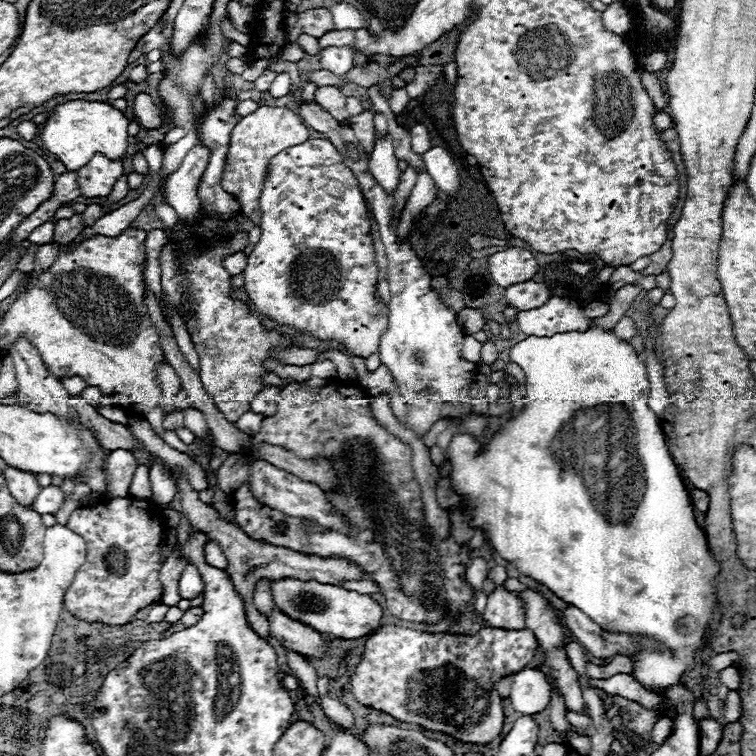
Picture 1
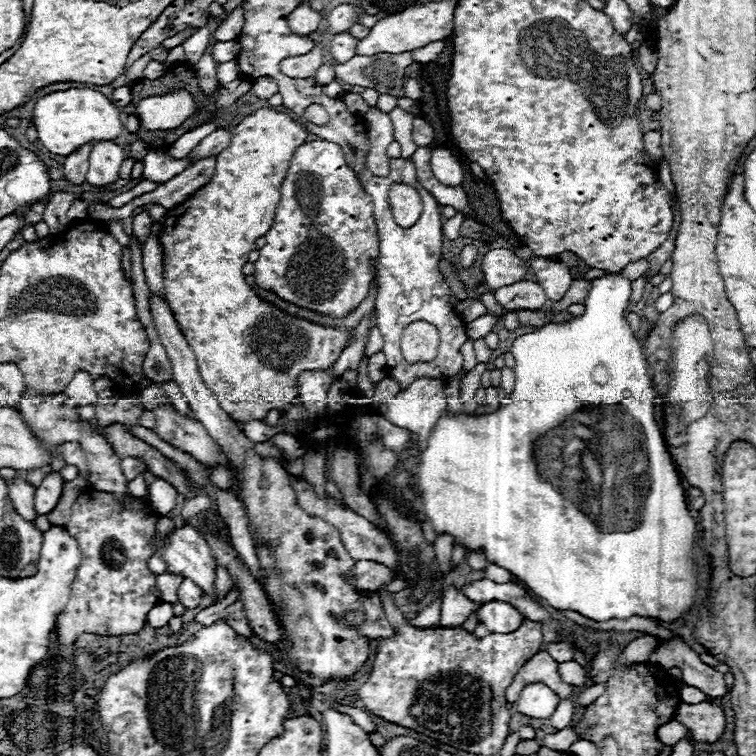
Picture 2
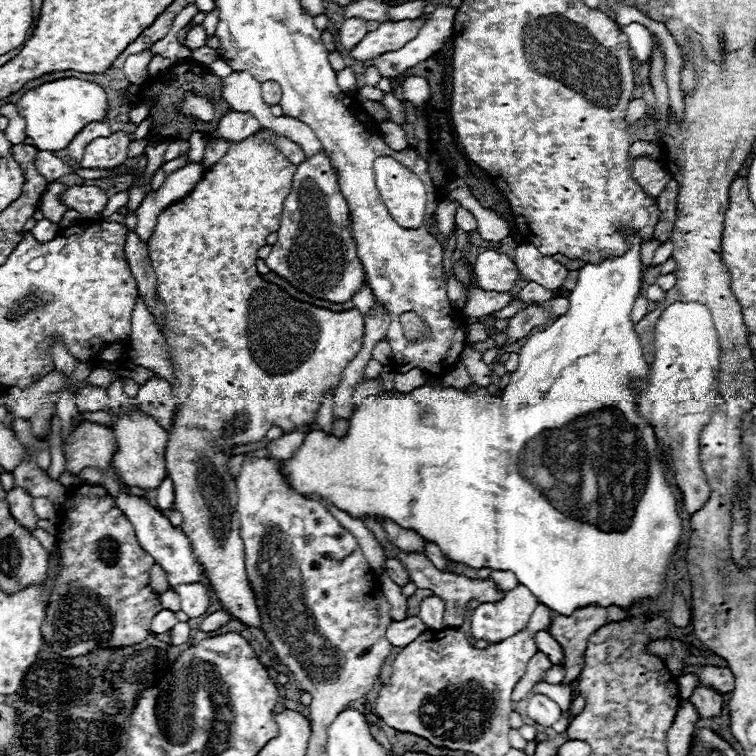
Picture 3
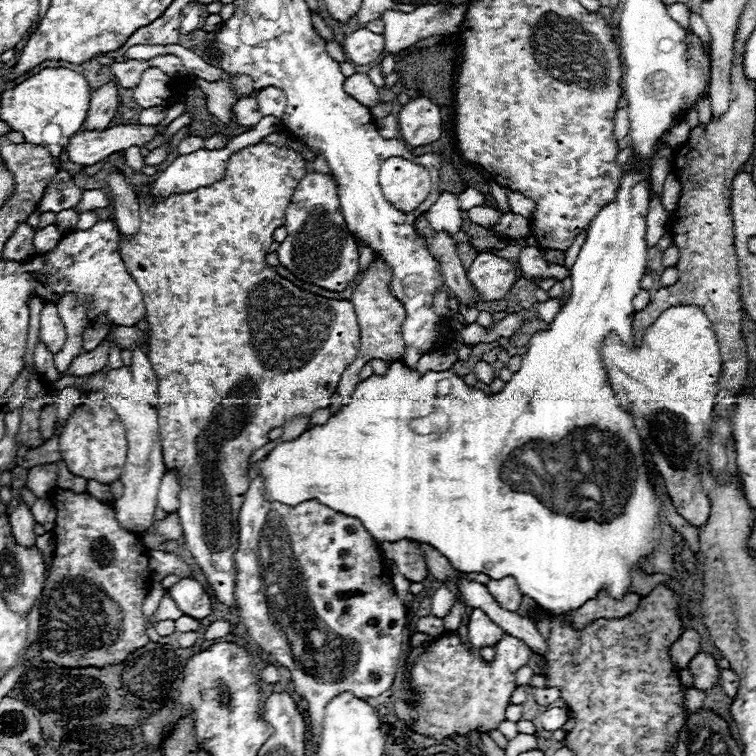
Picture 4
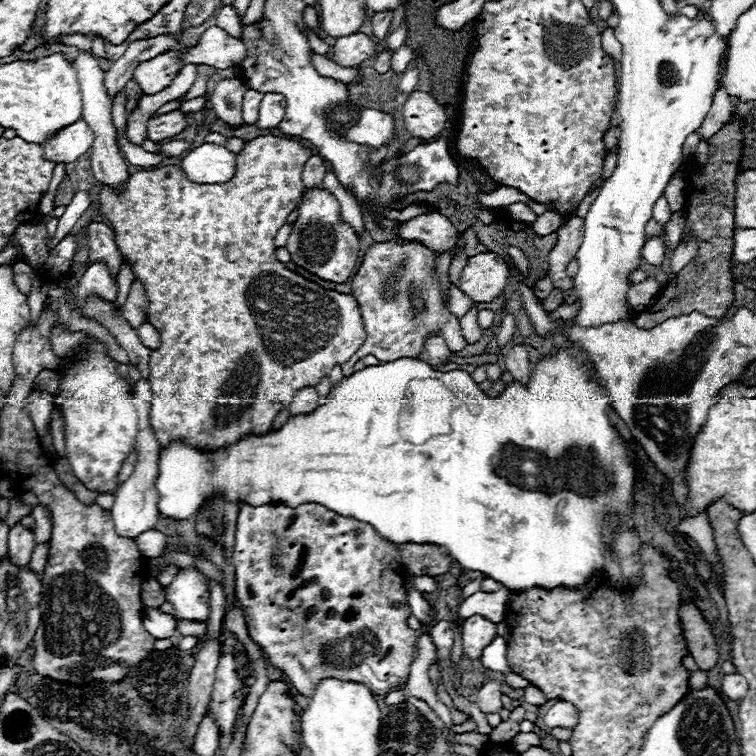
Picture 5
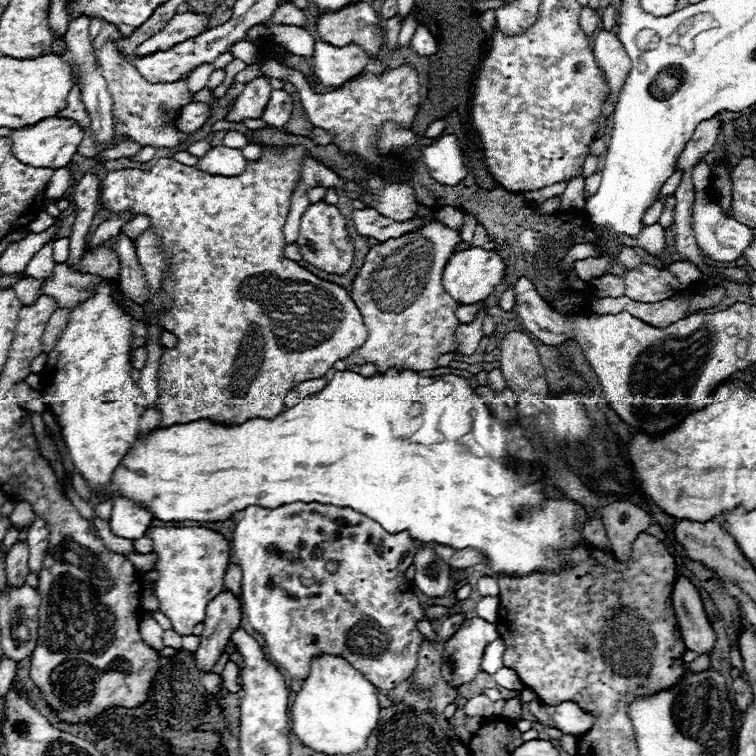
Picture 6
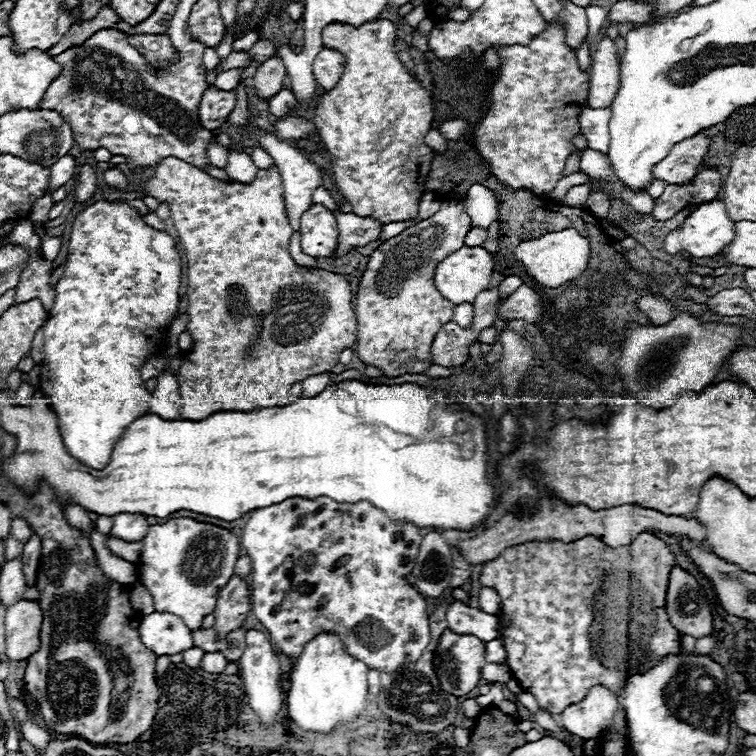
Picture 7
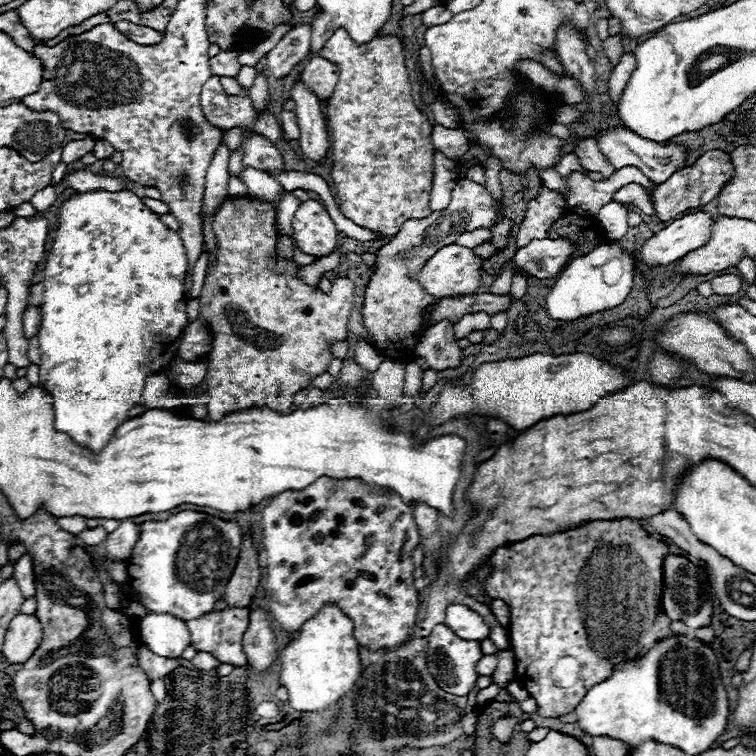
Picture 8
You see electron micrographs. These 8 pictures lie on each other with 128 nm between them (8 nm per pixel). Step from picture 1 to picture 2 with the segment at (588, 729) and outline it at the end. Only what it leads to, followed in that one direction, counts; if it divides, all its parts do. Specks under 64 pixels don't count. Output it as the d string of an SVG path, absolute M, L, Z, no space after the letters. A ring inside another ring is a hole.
M568 698L568 700L562 700L562 702L558 704L558 708L556 708L556 712L550 716L552 726L554 726L556 730L560 730L560 728L568 726L568 724L572 722L572 712L574 712L572 700L570 700L570 698Z

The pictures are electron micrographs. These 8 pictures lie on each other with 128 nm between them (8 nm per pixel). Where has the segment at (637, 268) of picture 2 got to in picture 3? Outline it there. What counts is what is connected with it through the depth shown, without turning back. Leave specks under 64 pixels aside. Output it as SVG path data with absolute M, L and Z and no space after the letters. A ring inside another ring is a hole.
M652 238L650 242L646 242L646 244L640 248L640 262L642 262L642 266L650 266L652 256L654 256L654 252L656 252L658 246L660 246L660 244L656 242L656 238Z

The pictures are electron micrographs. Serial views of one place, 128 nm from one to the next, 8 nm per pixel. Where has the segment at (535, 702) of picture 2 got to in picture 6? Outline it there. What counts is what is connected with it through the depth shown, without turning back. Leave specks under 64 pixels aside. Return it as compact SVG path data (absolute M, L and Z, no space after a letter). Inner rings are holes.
M562 702L554 708L554 714L550 716L552 720L552 726L562 730L564 734L574 734L574 736L580 736L584 734L594 718L586 712L582 712L582 708L576 704L576 702Z

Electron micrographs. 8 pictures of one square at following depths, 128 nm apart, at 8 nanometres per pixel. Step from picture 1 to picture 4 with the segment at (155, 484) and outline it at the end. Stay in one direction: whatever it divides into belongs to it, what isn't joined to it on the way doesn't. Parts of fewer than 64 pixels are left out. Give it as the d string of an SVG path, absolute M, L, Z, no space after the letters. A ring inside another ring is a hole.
M166 472L164 480L160 484L160 492L158 492L158 508L162 508L164 512L176 512L178 510L178 480L174 472Z

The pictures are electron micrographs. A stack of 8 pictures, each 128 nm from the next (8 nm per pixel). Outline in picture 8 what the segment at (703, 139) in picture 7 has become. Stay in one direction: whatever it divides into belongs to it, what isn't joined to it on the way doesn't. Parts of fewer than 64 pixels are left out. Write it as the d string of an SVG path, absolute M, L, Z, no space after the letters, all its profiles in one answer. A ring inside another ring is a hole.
M614 126L610 128L610 132L598 140L598 148L600 152L610 160L610 164L614 168L624 168L624 166L636 166L640 168L650 180L654 180L656 184L662 184L664 180L668 180L668 176L672 176L674 172L678 172L680 168L684 168L684 162L688 158L686 146L684 144L652 144L650 140L640 140L640 136L632 136L632 132Z

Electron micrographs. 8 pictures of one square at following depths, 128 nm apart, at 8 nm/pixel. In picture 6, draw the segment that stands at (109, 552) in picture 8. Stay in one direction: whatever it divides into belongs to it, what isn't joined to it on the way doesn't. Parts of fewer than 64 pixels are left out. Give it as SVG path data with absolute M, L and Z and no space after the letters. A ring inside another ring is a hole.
M126 496L114 498L110 526L116 536L130 538L130 540L142 538L146 534L146 530L150 528L152 520L154 520L154 514L148 508L140 508Z

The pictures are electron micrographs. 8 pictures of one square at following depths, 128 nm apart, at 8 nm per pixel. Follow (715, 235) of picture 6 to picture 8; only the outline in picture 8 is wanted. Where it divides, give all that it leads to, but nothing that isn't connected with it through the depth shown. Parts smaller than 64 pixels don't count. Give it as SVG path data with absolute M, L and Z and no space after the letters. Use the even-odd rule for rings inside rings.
M708 212L686 214L644 242L640 258L648 264L670 264L692 250L706 246L712 238L714 216Z

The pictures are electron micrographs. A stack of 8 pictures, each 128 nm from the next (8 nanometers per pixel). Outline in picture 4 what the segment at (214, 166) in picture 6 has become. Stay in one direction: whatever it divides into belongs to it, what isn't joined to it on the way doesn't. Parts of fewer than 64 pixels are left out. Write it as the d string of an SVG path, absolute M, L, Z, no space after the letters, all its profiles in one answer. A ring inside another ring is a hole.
M226 148L222 150L196 150L176 158L152 184L150 196L160 200L170 194L186 194L200 186L214 184L226 172Z

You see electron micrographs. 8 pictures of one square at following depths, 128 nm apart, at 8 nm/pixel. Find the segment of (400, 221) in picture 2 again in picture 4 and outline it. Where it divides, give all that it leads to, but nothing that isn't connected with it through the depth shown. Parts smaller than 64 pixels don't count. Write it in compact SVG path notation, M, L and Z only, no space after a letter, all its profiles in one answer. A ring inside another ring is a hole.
M404 158L384 160L378 178L386 199L406 214L416 210L430 194L428 172Z

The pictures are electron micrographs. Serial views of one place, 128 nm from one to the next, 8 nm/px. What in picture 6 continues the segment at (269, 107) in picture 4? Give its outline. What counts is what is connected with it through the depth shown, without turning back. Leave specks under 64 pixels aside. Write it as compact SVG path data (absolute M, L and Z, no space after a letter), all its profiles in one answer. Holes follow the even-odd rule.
M272 90L272 96L262 112L262 120L268 124L268 126L276 126L276 128L282 128L288 118L292 114L292 98L288 92L284 90Z

